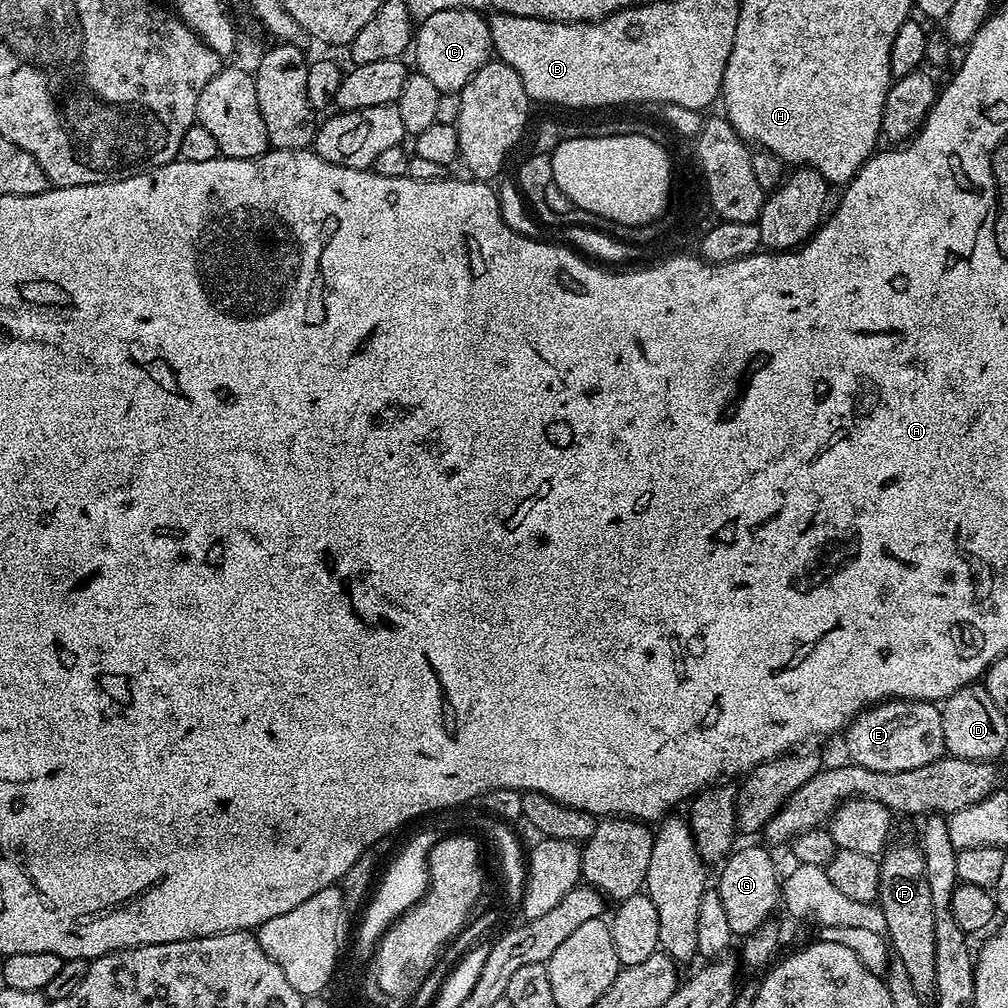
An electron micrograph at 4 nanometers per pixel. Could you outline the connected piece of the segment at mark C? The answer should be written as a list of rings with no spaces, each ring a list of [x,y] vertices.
[[[475,8],[438,10],[438,14],[430,14],[430,18],[419,21],[414,32],[415,52],[415,71],[426,74],[442,94],[459,94],[493,55],[488,20]]]

